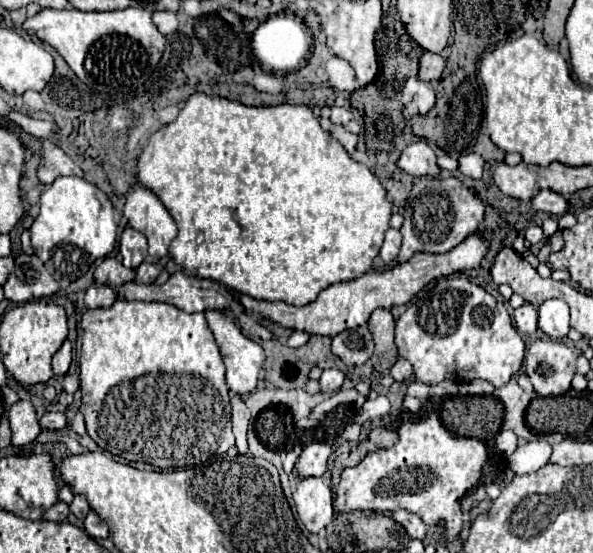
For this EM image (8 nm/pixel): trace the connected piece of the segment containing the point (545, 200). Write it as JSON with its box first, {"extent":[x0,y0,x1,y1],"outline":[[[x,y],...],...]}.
{"extent":[532,190,568,216],"outline":[[[540,190],[534,198],[532,198],[532,208],[544,214],[552,214],[552,216],[562,216],[568,212],[568,200],[560,194],[554,194],[552,190]]]}

